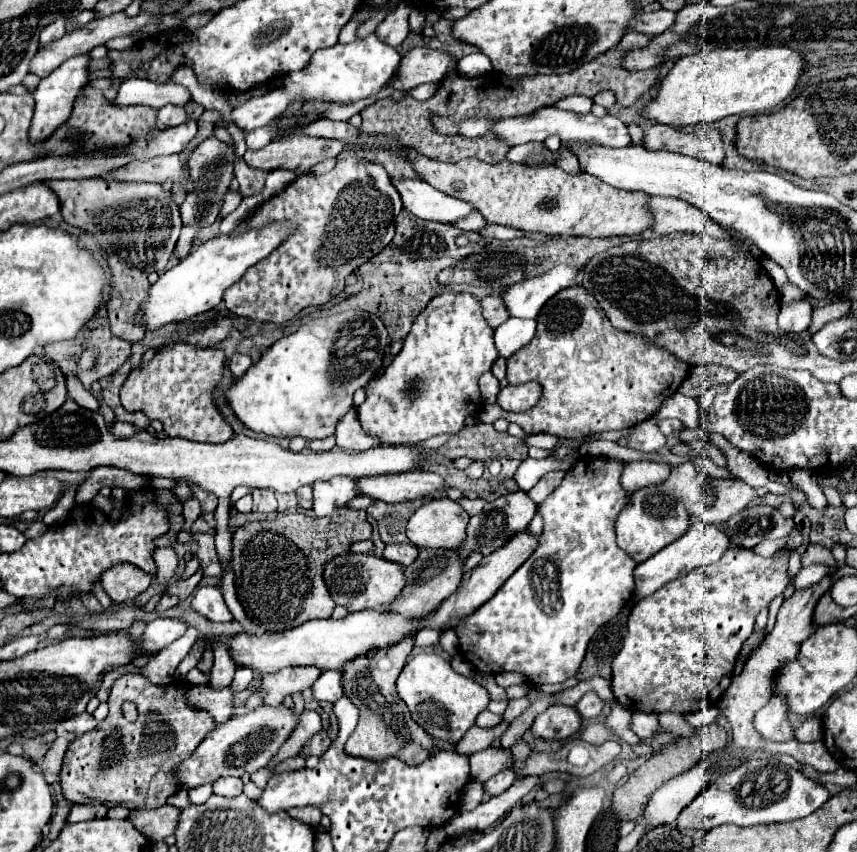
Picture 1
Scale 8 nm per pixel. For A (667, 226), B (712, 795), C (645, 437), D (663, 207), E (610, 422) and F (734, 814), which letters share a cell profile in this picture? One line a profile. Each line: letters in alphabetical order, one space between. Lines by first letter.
A D
B F
C
E

